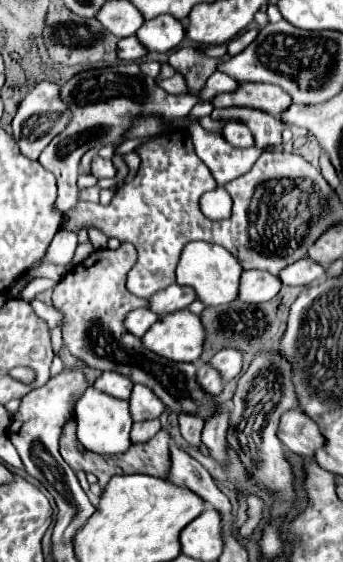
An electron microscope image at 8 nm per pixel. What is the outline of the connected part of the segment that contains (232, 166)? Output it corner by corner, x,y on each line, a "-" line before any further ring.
199,103
193,113
189,115
189,125
187,131
191,135
191,141
195,145
195,151
199,159
209,167
217,183
227,183
243,173
247,173
259,155
263,153
259,147
247,147
247,149
237,149
229,147
227,141
223,141
221,133
209,133
199,125
199,115
209,115
211,103

